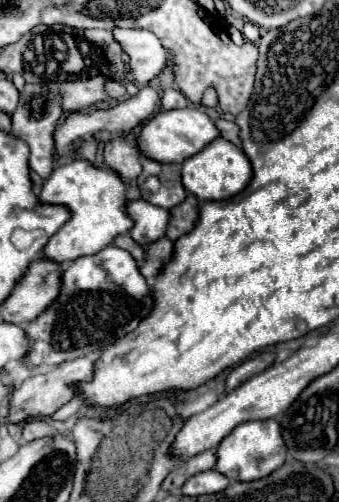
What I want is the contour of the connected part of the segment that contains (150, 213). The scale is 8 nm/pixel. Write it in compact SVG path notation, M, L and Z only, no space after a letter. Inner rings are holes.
M133 200L127 204L127 212L135 222L129 234L137 244L147 246L165 236L165 228L169 224L169 210L153 206L147 200Z

